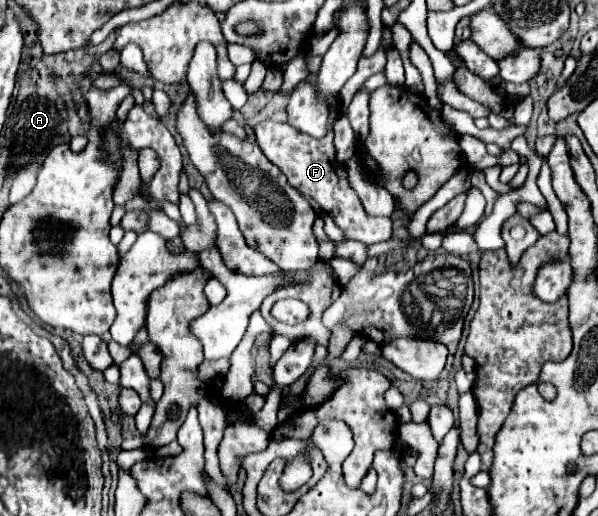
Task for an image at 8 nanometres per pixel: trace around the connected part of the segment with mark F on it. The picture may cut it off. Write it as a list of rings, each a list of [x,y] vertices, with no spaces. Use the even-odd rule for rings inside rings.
[[[262,121],[254,127],[256,143],[264,151],[264,155],[288,177],[290,185],[296,187],[304,197],[312,197],[332,219],[334,223],[346,233],[348,239],[356,239],[362,243],[380,243],[390,239],[392,225],[388,217],[372,217],[364,211],[358,195],[348,183],[346,165],[336,161],[336,149],[332,143],[332,129],[328,137],[314,139],[292,125],[276,123],[276,121]]]

